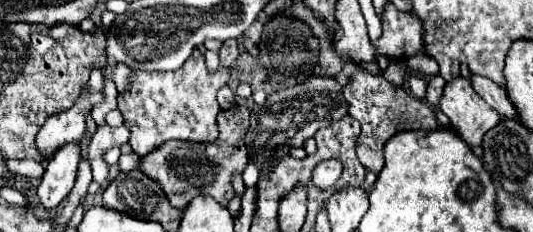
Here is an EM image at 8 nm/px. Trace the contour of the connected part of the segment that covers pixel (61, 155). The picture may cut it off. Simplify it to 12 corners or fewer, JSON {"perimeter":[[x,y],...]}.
{"perimeter":[[80,147],[52,155],[38,185],[44,209],[72,191]]}

